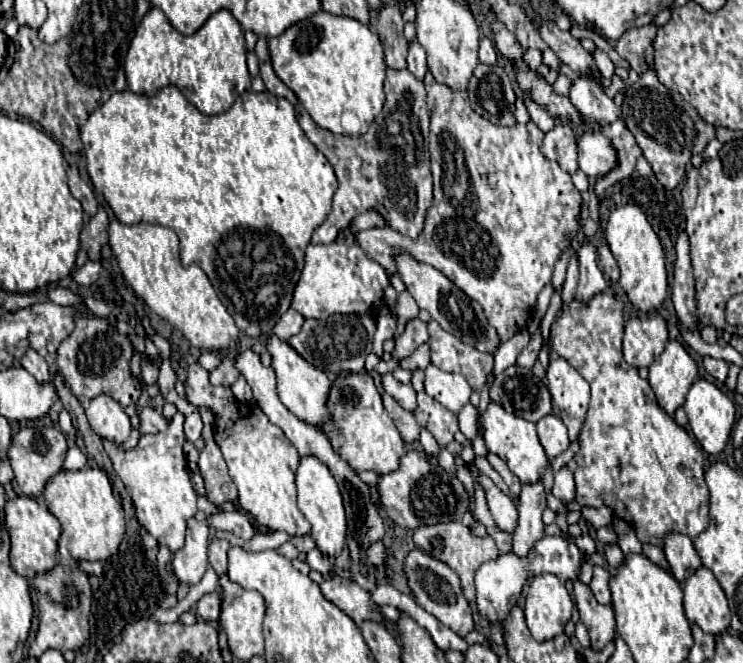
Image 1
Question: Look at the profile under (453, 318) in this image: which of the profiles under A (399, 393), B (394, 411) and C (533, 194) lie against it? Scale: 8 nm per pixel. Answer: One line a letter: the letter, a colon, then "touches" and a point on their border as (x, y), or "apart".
A: apart
B: apart
C: touches (458, 287)

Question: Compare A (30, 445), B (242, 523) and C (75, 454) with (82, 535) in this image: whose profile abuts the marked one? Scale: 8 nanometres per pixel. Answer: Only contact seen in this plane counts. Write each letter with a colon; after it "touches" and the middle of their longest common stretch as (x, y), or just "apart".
A: touches (48, 480)
B: apart
C: touches (74, 469)

